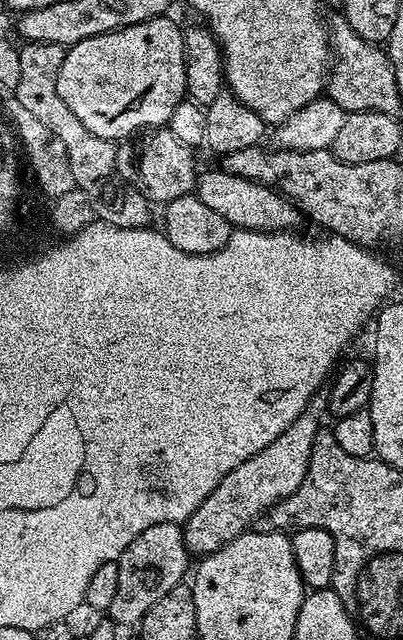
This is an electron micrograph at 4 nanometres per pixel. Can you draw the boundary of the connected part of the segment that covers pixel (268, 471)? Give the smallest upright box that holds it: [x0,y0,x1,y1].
[184,393,326,557]

